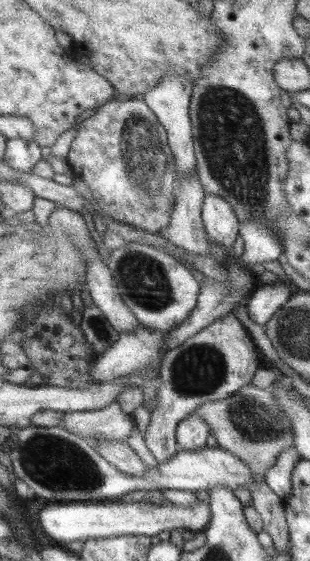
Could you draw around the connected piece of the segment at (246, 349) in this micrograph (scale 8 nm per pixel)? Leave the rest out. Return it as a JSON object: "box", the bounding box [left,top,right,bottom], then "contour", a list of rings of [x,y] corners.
{"box":[143,313,261,463],"contour":[[[230,313],[198,330],[181,345],[165,351],[158,372],[158,404],[151,412],[143,441],[157,463],[168,461],[179,447],[175,439],[177,424],[206,401],[218,401],[250,384],[261,357],[242,323]]]}

